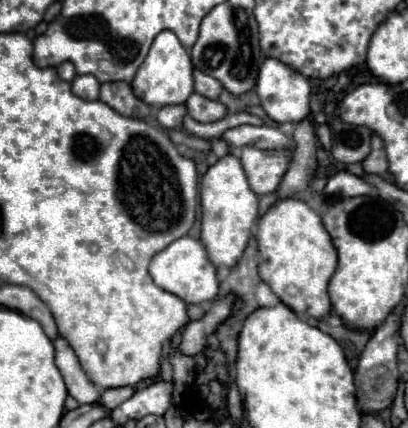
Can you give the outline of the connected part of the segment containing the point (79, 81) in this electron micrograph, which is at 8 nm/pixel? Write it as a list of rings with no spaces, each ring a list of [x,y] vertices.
[[[90,74],[76,76],[72,80],[72,92],[84,100],[96,100],[98,92],[100,92],[100,82]]]

